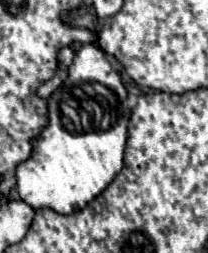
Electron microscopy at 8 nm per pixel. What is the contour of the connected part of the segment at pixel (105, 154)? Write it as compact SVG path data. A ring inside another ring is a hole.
M83 44L69 66L69 78L49 96L49 126L35 142L35 152L27 162L17 166L17 192L31 208L51 208L57 214L73 214L85 208L123 168L123 154L127 144L129 104L121 76L111 68L105 52L95 44Z

